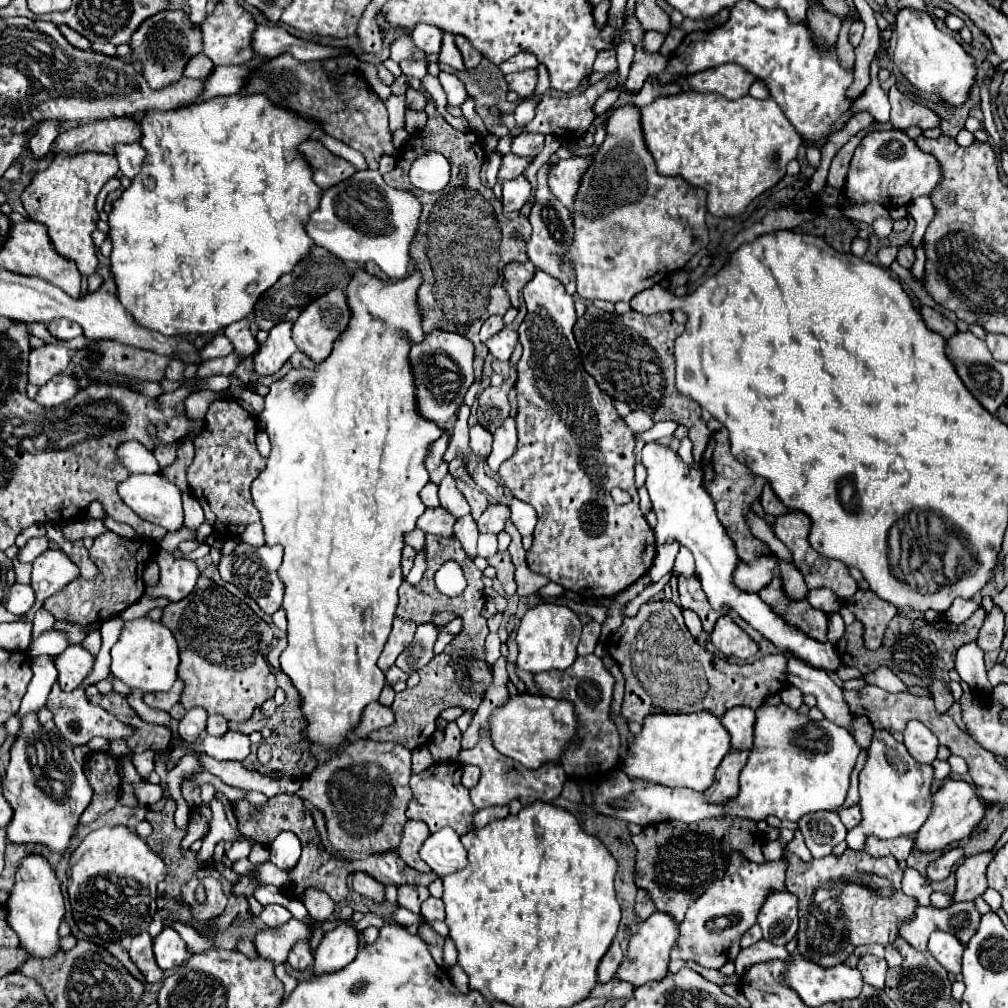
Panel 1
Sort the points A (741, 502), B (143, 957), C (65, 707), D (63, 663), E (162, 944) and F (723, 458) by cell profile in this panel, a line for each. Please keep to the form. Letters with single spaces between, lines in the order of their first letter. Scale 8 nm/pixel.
A F
B
C
D
E

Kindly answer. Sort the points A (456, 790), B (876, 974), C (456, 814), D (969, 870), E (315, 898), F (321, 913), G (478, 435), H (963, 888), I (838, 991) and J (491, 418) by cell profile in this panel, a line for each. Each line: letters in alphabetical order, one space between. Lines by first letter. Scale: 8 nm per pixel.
A C
B
D H
E F
G
I
J

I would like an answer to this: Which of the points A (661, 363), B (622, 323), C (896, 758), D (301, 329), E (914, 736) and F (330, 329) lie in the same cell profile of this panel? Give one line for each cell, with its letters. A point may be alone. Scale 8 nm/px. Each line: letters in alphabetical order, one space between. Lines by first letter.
A B
C
D F
E

